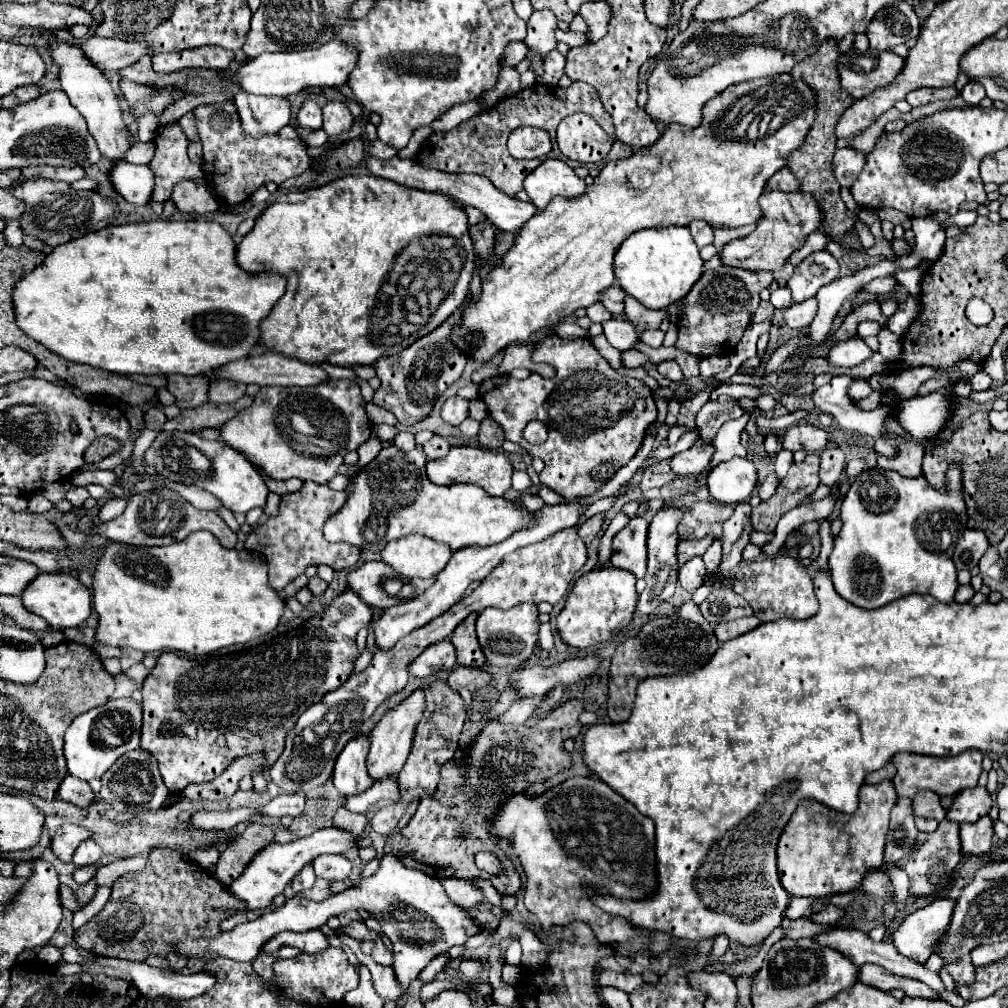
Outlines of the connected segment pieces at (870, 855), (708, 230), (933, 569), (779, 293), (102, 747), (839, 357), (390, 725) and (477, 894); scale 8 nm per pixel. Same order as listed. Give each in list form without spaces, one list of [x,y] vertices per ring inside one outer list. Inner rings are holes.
[[[882,781],[878,785],[862,785],[860,805],[852,815],[832,811],[818,801],[800,801],[776,847],[782,887],[796,897],[812,899],[856,889],[868,869],[880,869],[884,865],[884,837],[896,799],[892,781]]]
[[[692,221],[688,225],[688,229],[690,229],[698,247],[704,247],[704,245],[712,243],[712,227],[706,221]]]
[[[950,465],[946,471],[944,493],[934,489],[922,475],[902,477],[896,471],[880,467],[866,469],[852,481],[848,495],[844,497],[840,517],[844,525],[836,537],[828,565],[834,587],[846,601],[862,609],[878,609],[910,593],[928,593],[942,603],[954,601],[958,581],[952,553],[956,539],[966,531],[968,523],[962,471],[956,465]],[[862,527],[890,527],[892,533],[888,531],[878,537],[876,529],[864,529],[866,533],[862,539]],[[914,527],[928,527],[928,535],[918,533],[924,543],[928,537],[928,549],[926,545],[920,547],[920,543],[916,543]],[[866,559],[880,571],[880,577],[876,577],[876,569],[872,573],[864,571]]]
[[[780,287],[776,291],[772,291],[772,297],[770,297],[772,305],[776,309],[788,309],[792,305],[792,295],[790,295],[790,289],[788,287]]]
[[[130,697],[112,699],[106,705],[94,707],[78,715],[64,735],[64,757],[68,761],[68,773],[84,781],[102,777],[120,755],[130,753],[140,745],[140,727],[142,705]]]
[[[856,335],[856,337],[850,337],[848,341],[836,343],[836,345],[830,349],[828,359],[830,359],[834,365],[854,367],[854,365],[864,363],[864,361],[870,359],[872,355],[874,355],[874,351]]]
[[[416,689],[408,699],[404,699],[402,703],[398,703],[396,707],[388,709],[382,719],[374,725],[374,729],[370,731],[368,739],[370,739],[370,753],[368,753],[368,773],[372,779],[380,781],[384,777],[396,777],[408,757],[408,751],[412,747],[412,739],[414,739],[414,729],[424,713],[424,691]]]
[[[448,879],[448,881],[442,881],[442,885],[448,897],[462,909],[470,909],[474,905],[484,903],[484,893],[470,879]]]

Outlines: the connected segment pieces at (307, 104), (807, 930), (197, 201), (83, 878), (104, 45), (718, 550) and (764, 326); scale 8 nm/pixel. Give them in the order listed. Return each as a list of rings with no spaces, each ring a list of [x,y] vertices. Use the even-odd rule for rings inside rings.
[[[312,99],[304,101],[304,105],[302,105],[300,111],[298,111],[296,121],[298,121],[300,127],[320,129],[320,127],[322,127],[322,107],[320,107],[316,101],[312,101]]]
[[[782,917],[782,923],[780,923],[780,929],[784,929],[784,937],[792,937],[792,939],[800,939],[800,937],[810,937],[812,933],[818,933],[820,929],[828,929],[826,925],[818,925],[818,923],[812,923],[808,919],[788,919],[788,917]]]
[[[190,179],[176,185],[172,201],[178,205],[180,211],[194,211],[194,213],[218,211],[222,207],[222,203],[216,197],[212,197],[212,191],[208,191],[208,187],[196,185]]]
[[[90,865],[90,867],[78,867],[78,869],[74,871],[74,879],[76,879],[78,883],[86,883],[86,881],[90,881],[90,879],[94,877],[96,871],[98,871],[96,865]]]
[[[92,35],[80,45],[104,73],[116,73],[124,67],[134,65],[142,55],[150,51],[150,45],[144,41],[126,41],[126,39],[108,39]]]
[[[716,539],[710,547],[708,547],[708,551],[704,553],[704,563],[706,563],[706,569],[708,569],[708,573],[714,573],[716,569],[718,569],[718,565],[720,565],[720,555],[722,555],[722,543],[720,543],[720,539]]]
[[[770,320],[763,321],[761,323],[751,323],[744,331],[743,337],[734,349],[734,353],[731,353],[730,364],[726,371],[719,373],[713,377],[717,381],[724,381],[733,376],[741,364],[756,356],[757,353],[757,340],[763,333],[769,332],[772,323]]]

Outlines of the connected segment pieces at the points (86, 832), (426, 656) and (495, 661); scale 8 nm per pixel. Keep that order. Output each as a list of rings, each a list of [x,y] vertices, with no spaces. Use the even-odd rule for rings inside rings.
[[[62,825],[58,831],[56,831],[56,835],[54,835],[54,839],[52,839],[52,851],[54,851],[54,855],[60,859],[60,861],[64,861],[64,863],[68,863],[68,861],[72,861],[72,853],[76,851],[76,847],[82,843],[82,841],[86,841],[86,839],[90,839],[92,837],[92,831],[90,829],[84,829],[84,827],[80,827],[80,825]]]
[[[446,639],[436,645],[428,645],[428,649],[420,653],[420,657],[412,659],[412,663],[408,665],[408,673],[410,677],[428,679],[432,673],[442,669],[450,671],[454,665],[456,665],[456,651],[454,645]]]
[[[522,603],[506,611],[496,607],[484,609],[476,621],[476,633],[478,633],[480,647],[486,655],[486,661],[496,667],[506,667],[506,665],[522,667],[530,659],[538,641],[538,627],[540,627],[538,615],[540,613],[534,603]]]

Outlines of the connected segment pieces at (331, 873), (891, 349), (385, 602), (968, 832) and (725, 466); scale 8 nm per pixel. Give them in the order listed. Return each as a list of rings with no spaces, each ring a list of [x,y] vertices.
[[[318,855],[314,861],[314,871],[326,881],[344,881],[350,875],[350,861],[344,855]]]
[[[880,329],[880,333],[878,333],[878,353],[886,361],[892,361],[892,357],[896,357],[896,353],[900,353],[900,337],[894,335],[888,329]]]
[[[366,561],[348,573],[348,589],[352,589],[366,605],[388,609],[398,605],[398,597],[390,597],[382,589],[382,581],[394,577],[394,569],[384,561]]]
[[[984,815],[976,823],[960,823],[960,845],[966,855],[986,855],[992,851],[992,819]]]
[[[732,457],[708,473],[708,487],[720,503],[744,503],[750,499],[758,481],[756,467],[750,459]]]

